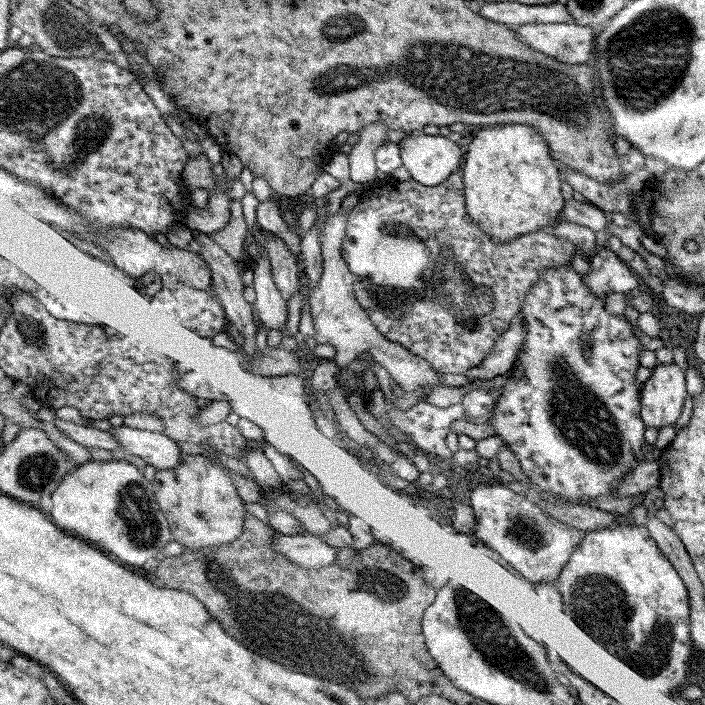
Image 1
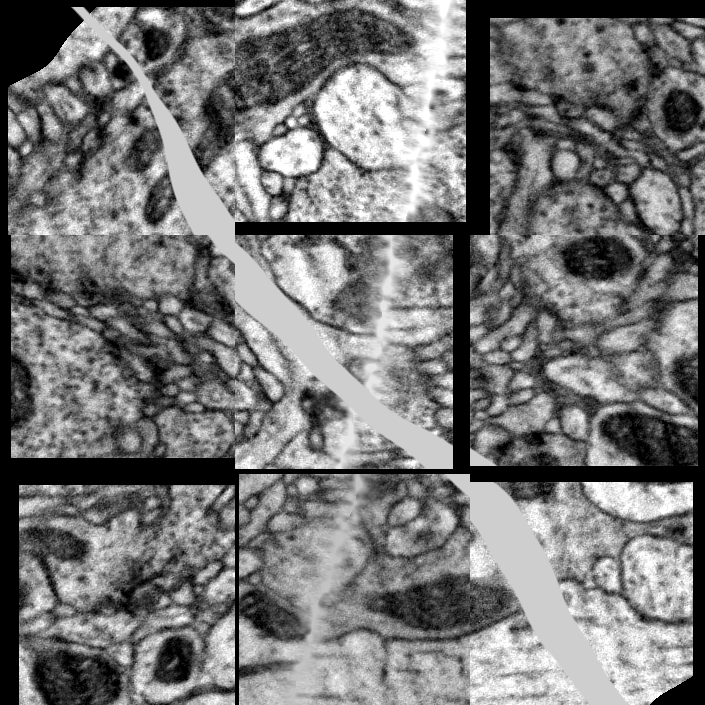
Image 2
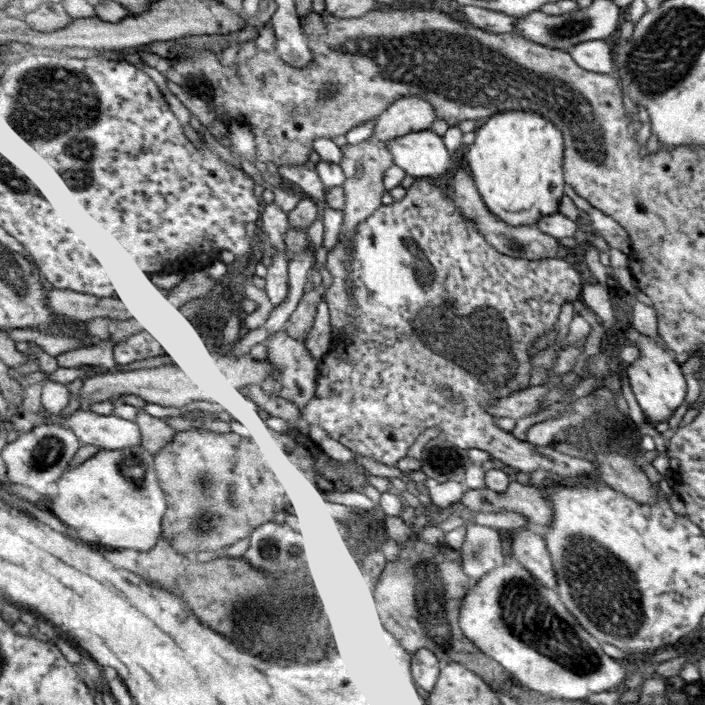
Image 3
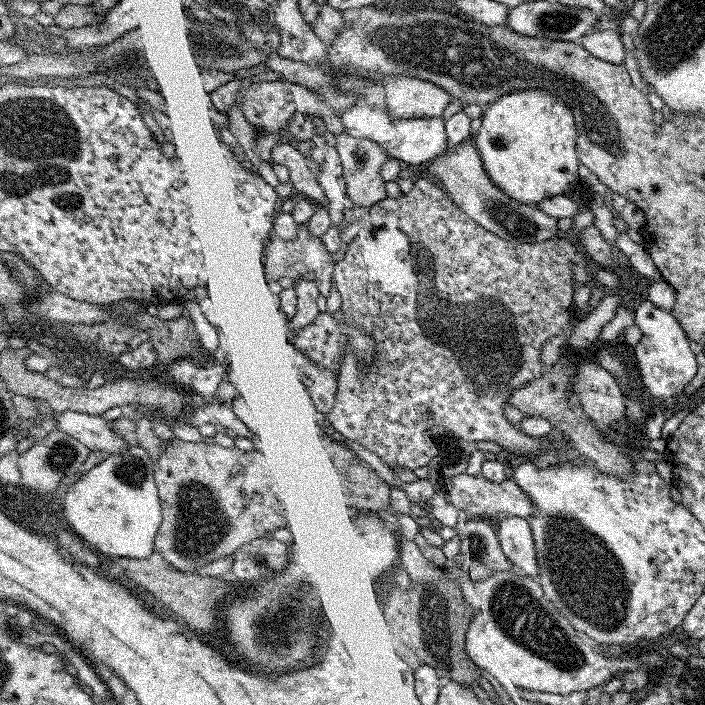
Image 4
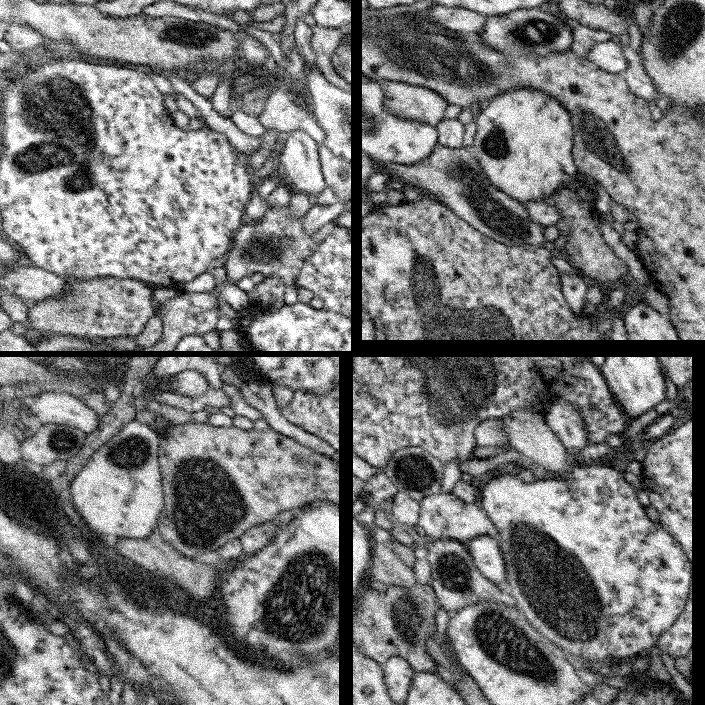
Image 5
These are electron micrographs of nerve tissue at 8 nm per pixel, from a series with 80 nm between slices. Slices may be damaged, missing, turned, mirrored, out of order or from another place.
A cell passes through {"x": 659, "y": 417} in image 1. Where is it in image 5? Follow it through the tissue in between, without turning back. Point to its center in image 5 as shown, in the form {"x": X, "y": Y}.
{"x": 632, "y": 369}

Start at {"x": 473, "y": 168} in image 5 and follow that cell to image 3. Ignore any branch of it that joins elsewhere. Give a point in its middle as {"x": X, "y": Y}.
{"x": 530, "y": 243}

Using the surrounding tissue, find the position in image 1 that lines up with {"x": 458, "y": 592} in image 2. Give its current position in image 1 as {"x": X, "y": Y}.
{"x": 293, "y": 622}

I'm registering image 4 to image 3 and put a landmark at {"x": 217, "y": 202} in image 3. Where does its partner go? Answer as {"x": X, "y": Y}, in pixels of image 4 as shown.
{"x": 186, "y": 232}

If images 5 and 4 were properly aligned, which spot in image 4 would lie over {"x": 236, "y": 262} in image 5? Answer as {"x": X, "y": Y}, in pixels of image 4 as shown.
{"x": 270, "y": 268}

